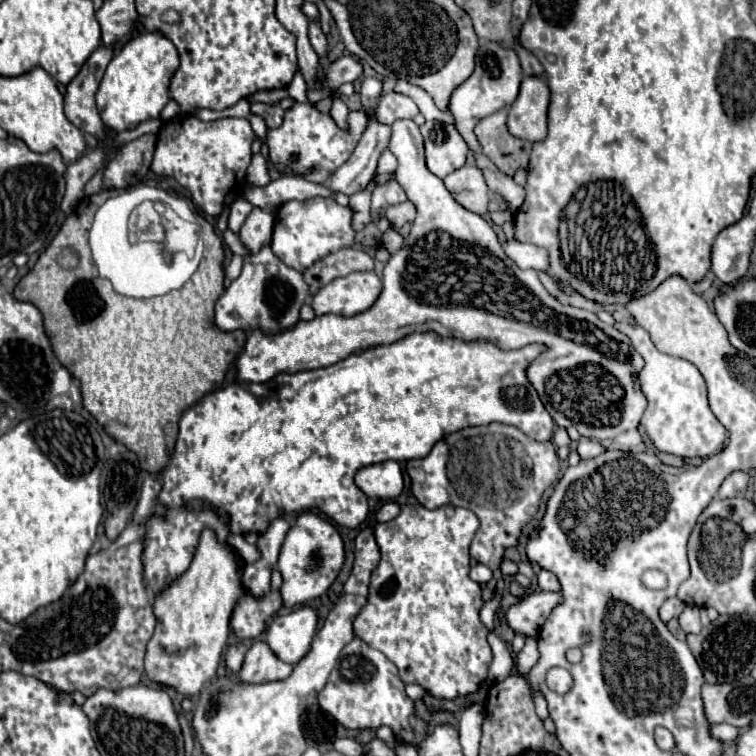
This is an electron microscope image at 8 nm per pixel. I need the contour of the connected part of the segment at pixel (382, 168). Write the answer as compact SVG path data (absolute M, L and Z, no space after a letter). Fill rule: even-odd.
M385 149L385 151L383 151L383 163L379 163L377 173L393 173L395 167L397 167L395 155L393 155L389 149Z

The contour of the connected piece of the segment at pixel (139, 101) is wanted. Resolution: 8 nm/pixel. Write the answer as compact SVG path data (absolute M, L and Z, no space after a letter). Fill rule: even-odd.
M143 31L141 35L125 43L125 47L119 49L111 59L97 91L97 109L105 127L121 133L127 129L135 129L147 119L159 117L169 101L169 79L177 65L177 49L159 33Z

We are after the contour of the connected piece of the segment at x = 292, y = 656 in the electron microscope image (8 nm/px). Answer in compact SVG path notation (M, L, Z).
M303 605L289 615L279 615L271 621L265 641L275 655L287 663L297 663L307 651L317 633L317 609Z

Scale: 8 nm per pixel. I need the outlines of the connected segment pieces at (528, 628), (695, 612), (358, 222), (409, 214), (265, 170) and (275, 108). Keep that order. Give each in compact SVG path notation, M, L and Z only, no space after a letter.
M533 591L527 597L523 597L519 603L511 605L505 613L507 625L515 633L523 633L529 637L535 637L539 633L539 627L549 617L549 611L561 601L559 593L547 593L547 591Z
M687 605L685 611L679 615L679 625L685 633L699 633L701 631L701 621L699 621L699 607L697 605Z
M371 181L363 193L355 193L349 197L349 209L353 211L353 231L359 233L365 225L371 223L371 191L375 183Z
M405 201L397 207L389 207L387 209L387 219L389 221L395 221L395 225L403 225L407 221L413 221L415 219L415 207L411 201Z
M261 153L253 155L253 161L251 161L249 169L247 169L247 181L253 183L253 185L257 185L257 187L265 187L271 181L267 159Z
M251 103L251 111L255 115L261 115L269 129L279 127L283 123L283 115L285 115L285 111L279 105L265 105L265 103Z

